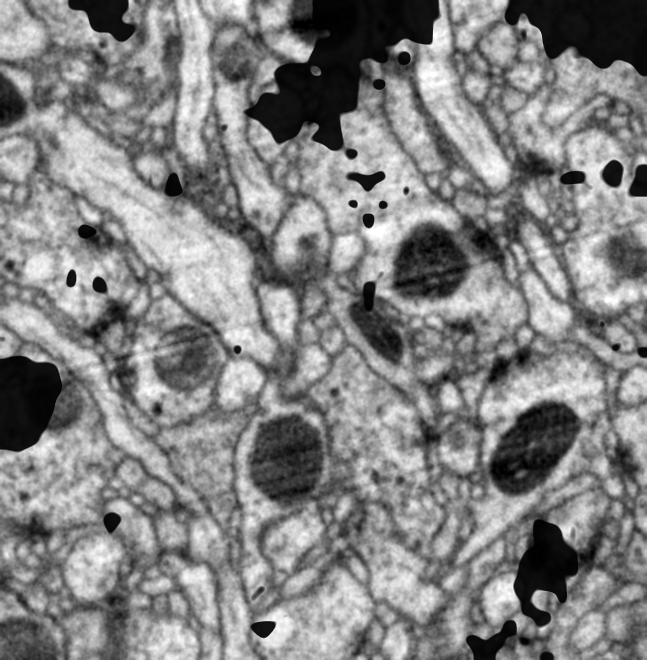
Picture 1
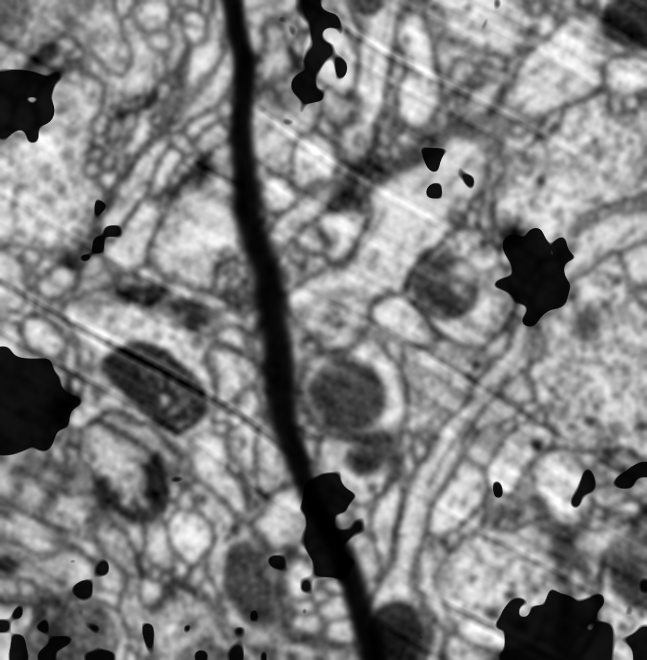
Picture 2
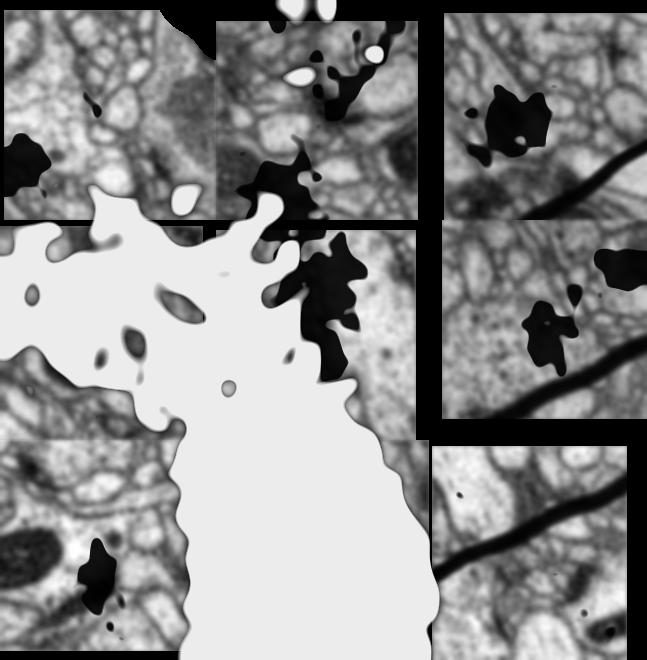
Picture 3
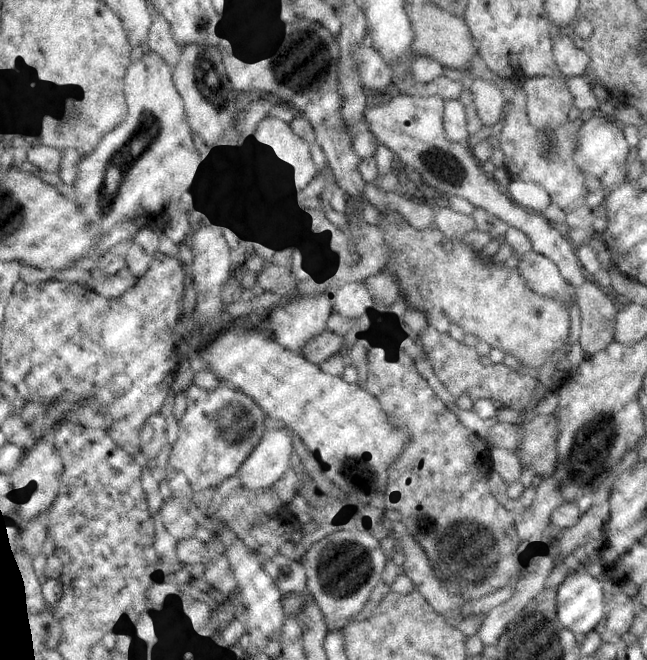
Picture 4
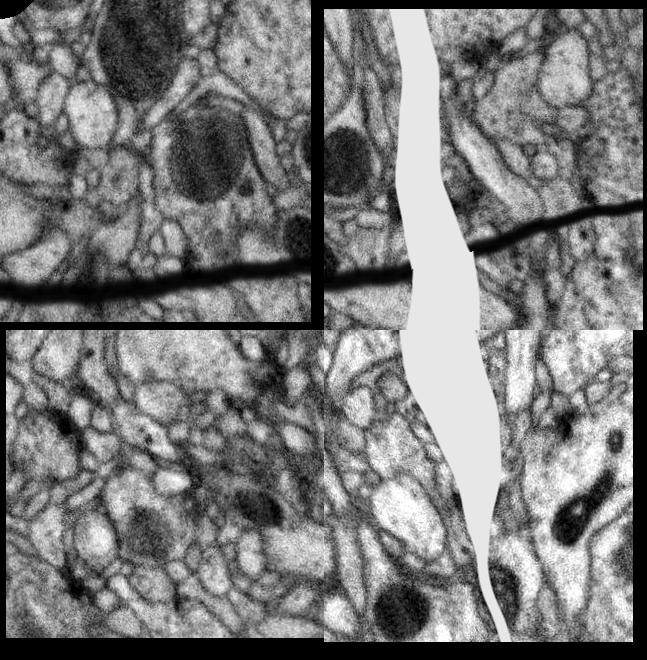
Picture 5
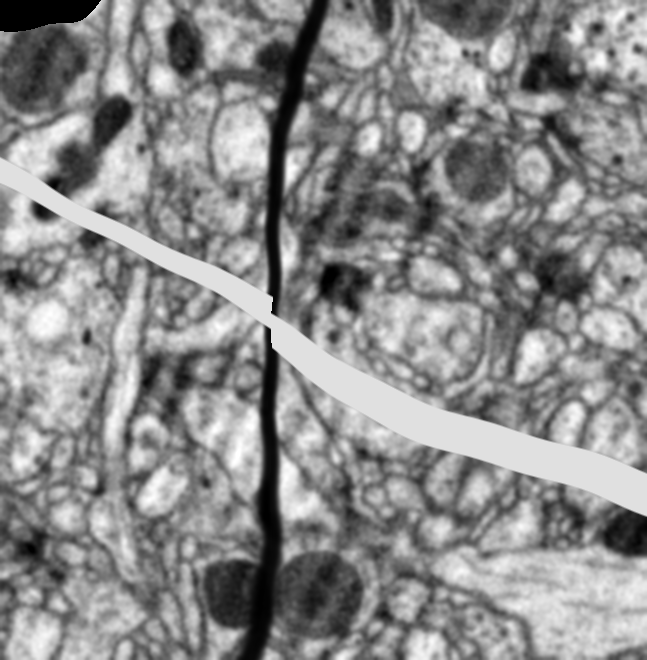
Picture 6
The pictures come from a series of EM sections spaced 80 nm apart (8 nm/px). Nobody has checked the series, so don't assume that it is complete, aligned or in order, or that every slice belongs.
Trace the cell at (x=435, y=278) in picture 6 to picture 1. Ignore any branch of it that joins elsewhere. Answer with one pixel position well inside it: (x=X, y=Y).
(x=554, y=320)

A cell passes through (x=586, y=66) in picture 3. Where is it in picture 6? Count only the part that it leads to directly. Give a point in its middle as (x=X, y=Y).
(x=413, y=127)

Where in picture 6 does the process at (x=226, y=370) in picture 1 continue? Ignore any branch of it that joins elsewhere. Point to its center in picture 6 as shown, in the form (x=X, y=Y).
(x=168, y=485)

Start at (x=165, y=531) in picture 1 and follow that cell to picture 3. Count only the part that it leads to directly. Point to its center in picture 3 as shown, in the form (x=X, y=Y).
(x=498, y=233)

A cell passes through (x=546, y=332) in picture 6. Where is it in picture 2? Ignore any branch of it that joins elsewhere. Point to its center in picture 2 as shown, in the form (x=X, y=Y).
(x=60, y=279)

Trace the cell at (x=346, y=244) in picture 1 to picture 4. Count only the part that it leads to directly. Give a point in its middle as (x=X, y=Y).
(x=354, y=300)

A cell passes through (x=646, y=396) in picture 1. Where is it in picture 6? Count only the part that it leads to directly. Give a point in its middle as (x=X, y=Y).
(x=566, y=431)

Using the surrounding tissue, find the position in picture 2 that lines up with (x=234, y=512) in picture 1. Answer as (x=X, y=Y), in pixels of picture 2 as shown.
(x=408, y=444)

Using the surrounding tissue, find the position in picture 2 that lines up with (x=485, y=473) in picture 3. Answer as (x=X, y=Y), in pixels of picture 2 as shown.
(x=381, y=229)

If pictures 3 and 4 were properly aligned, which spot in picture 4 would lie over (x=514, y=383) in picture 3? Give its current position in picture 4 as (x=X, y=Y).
(x=90, y=548)

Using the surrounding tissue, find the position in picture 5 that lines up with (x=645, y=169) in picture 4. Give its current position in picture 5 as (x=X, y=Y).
(x=50, y=517)

